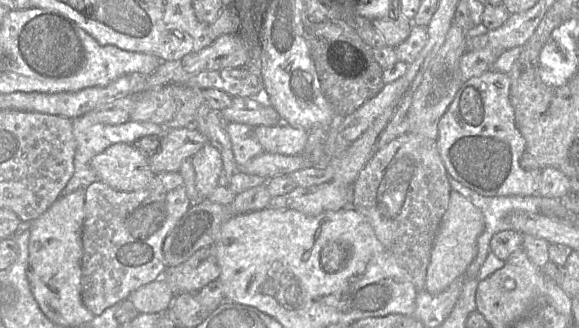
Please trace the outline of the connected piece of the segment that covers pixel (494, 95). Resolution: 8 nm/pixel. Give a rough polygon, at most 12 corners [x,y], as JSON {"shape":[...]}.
{"shape":[[509,74],[465,81],[438,123],[450,177],[486,197],[537,194]]}

